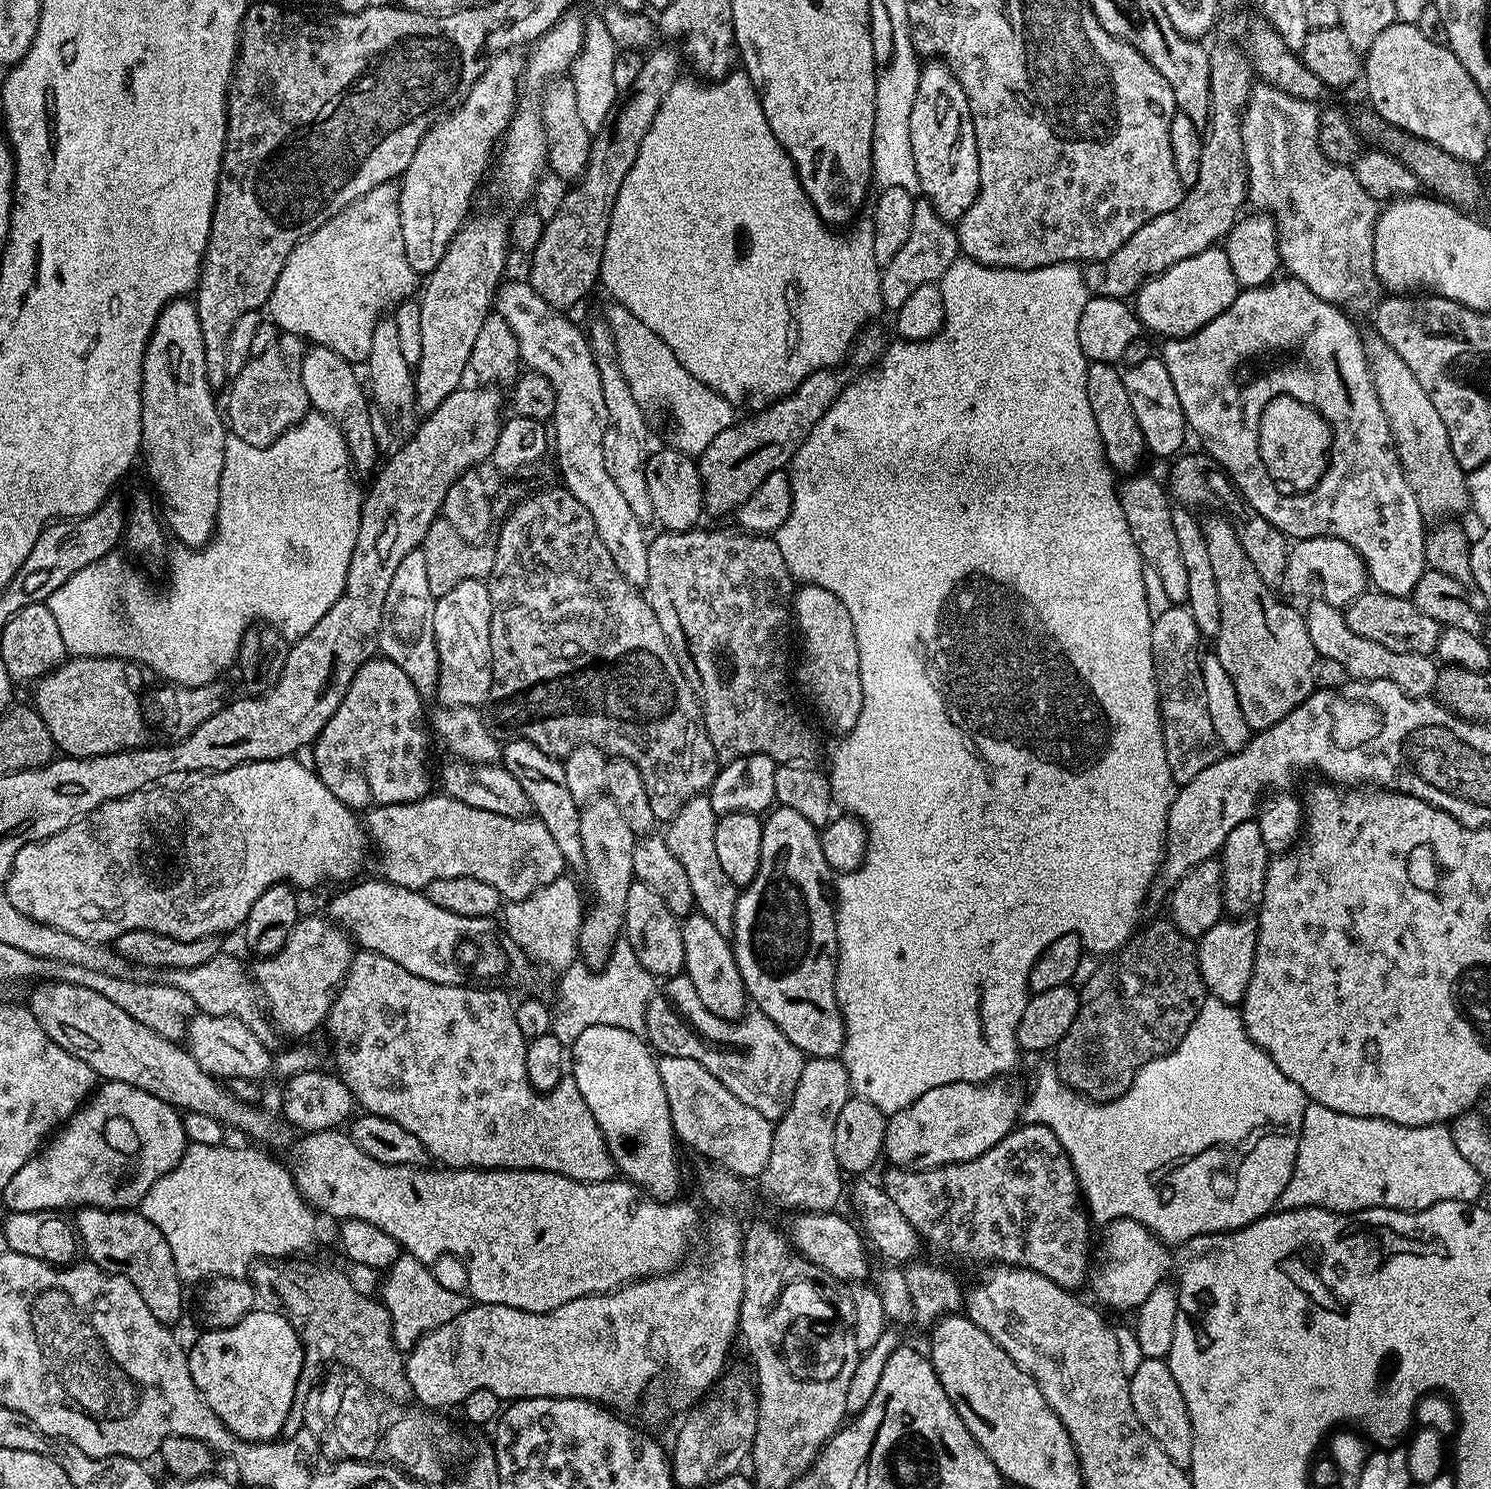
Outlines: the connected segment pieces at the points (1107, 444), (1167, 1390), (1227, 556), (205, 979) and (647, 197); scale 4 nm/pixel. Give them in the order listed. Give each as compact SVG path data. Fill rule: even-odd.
M1093 360L1086 370L1086 398L1090 398L1090 410L1094 410L1094 422L1098 422L1098 434L1102 438L1104 456L1116 474L1132 474L1137 471L1140 459L1146 456L1142 430L1134 410L1127 400L1126 386L1121 369L1107 360Z
M1143 1360L1138 1370L1131 1374L1130 1402L1134 1402L1134 1410L1142 1426L1162 1446L1169 1458L1185 1470L1192 1467L1192 1423L1186 1410L1186 1402L1182 1398L1182 1390L1178 1390L1178 1382L1174 1382L1174 1374L1170 1374L1164 1360Z
M1216 515L1220 516L1202 520L1220 603L1220 629L1214 637L1214 651L1226 674L1230 674L1234 690L1238 690L1238 706L1242 706L1242 718L1246 718L1248 727L1269 728L1312 695L1315 684L1311 670L1318 653L1314 642L1310 642L1307 619L1276 600L1272 593L1275 591L1262 582L1254 562L1246 558L1232 521L1227 515Z
M221 954L193 968L170 968L163 973L163 983L182 990L194 1002L196 1012L206 1016L233 1016L243 1022L263 1044L271 1045L274 1028L262 1011L257 989L249 979L250 972L240 960ZM248 976L248 980L246 979ZM261 1012L261 1013L260 1013Z
M733 70L723 79L725 91L697 88L694 78L680 78L670 86L670 94L658 106L658 114L654 114L654 122L650 122L650 130L646 130L646 138L642 138L642 146L638 150L638 158L634 158L634 166L630 166L630 174L622 182L622 190L618 190L618 198L614 202L614 210L610 218L610 226L606 234L606 246L600 263L599 283L604 284L611 299L621 304L634 318L646 322L670 350L674 350L674 358L698 378L698 382L706 382L710 390L722 394L737 409L759 410L781 399L785 395L784 368L792 372L796 368L797 377L803 378L823 368L835 369L840 359L849 355L850 349L860 334L860 329L869 323L868 320L876 311L881 311L880 274L882 265L874 258L874 234L872 222L868 218L855 221L854 227L845 236L833 230L821 220L820 215L812 208L810 198L800 185L796 168L791 158L784 153L784 148L774 138L770 126L766 122L766 114L757 107L755 90L746 90L750 78L743 70ZM731 88L737 88L740 104L727 104L734 96Z

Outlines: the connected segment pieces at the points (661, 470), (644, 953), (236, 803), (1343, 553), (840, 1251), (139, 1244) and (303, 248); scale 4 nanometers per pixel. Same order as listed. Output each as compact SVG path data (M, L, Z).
M665 446L661 452L653 451L646 462L646 486L654 506L654 520L665 532L690 532L697 527L704 511L704 483L697 461L685 452Z
M634 882L630 886L630 894L626 894L626 910L624 911L623 935L630 946L633 947L635 957L638 958L642 966L655 978L671 978L679 976L684 972L684 951L682 950L682 930L681 921L650 890L650 886Z
M295 758L282 760L252 760L249 764L239 764L225 772L179 772L162 778L149 788L138 790L134 794L126 794L117 800L98 806L82 819L74 821L66 830L54 834L36 844L27 844L18 850L18 858L14 858L14 866L6 881L6 891L10 902L22 914L34 918L43 924L54 926L58 930L66 930L66 934L74 934L74 938L93 942L114 942L122 934L130 930L145 928L151 932L161 932L176 940L197 940L203 936L220 936L231 928L239 929L250 914L250 906L262 898L262 894L270 886L287 882L297 889L312 888L329 876L332 880L351 881L356 871L364 864L370 852L370 837L356 821L357 813L347 808L326 786L309 765L300 763Z
M1315 536L1299 540L1291 545L1288 565L1284 571L1284 584L1292 592L1306 589L1312 578L1318 578L1322 598L1339 608L1347 607L1359 595L1367 591L1370 577L1364 560L1345 540L1333 536Z
M835 1211L805 1212L793 1215L796 1217L792 1220L791 1247L809 1263L826 1271L836 1282L867 1281L864 1279L868 1276L868 1252L864 1249L865 1241L862 1239L861 1229L855 1223L852 1225L846 1217L836 1215Z
M85 1206L79 1209L75 1216L74 1227L83 1251L84 1248L88 1251L87 1259L106 1272L126 1277L134 1286L134 1290L142 1294L142 1302L146 1302L146 1310L154 1314L154 1318L158 1318L160 1324L175 1325L175 1320L184 1312L185 1285L174 1266L174 1254L170 1254L170 1246L166 1238L162 1238L158 1226L154 1226L136 1210L109 1210Z
M389 182L371 188L365 196L343 208L337 216L318 226L318 230L308 232L296 243L286 258L286 266L282 266L282 274L278 274L278 282L274 282L266 312L272 315L269 316L271 323L281 333L289 332L292 338L306 336L313 345L334 350L334 354L356 366L359 360L360 363L367 361L372 331L382 318L383 312L380 311L409 299L417 288L418 274L410 266L402 242L400 190L395 183Z

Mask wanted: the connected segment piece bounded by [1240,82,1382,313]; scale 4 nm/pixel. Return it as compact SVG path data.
M1256 82L1252 85L1252 94L1248 98L1248 105L1244 107L1244 114L1240 118L1242 126L1242 146L1244 147L1244 165L1248 167L1248 194L1247 199L1253 204L1253 209L1272 217L1276 222L1276 237L1280 247L1280 262L1286 269L1289 268L1291 275L1302 281L1307 288L1318 298L1326 302L1341 306L1346 310L1371 313L1382 299L1382 285L1374 270L1374 230L1376 229L1376 217L1378 215L1378 202L1358 182L1358 178L1352 173L1351 167L1347 164L1335 164L1320 148L1318 142L1318 126L1320 125L1320 113L1317 105L1312 102L1305 102L1297 97L1288 96L1281 89L1272 84Z

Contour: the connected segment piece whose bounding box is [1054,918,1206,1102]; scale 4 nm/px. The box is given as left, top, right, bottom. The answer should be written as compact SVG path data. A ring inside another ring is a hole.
M1168 918L1146 924L1133 935L1130 943L1113 959L1117 960L1109 968L1098 969L1085 982L1084 988L1079 989L1078 1014L1070 1030L1066 1030L1066 1038L1062 1038L1062 1042L1054 1049L1054 1063L1060 1079L1089 1100L1116 1100L1126 1094L1136 1073L1142 1066L1146 1066L1146 1062L1170 1054L1180 1045L1206 999L1206 989L1196 961L1197 945L1193 937L1182 934L1182 930L1178 930Z

